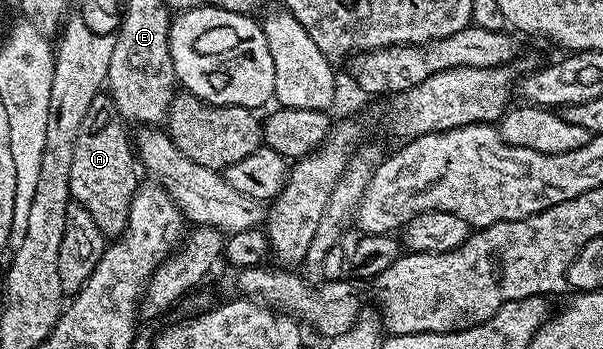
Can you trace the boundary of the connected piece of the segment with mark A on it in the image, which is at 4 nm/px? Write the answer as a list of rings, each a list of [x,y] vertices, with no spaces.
[[[109,94],[93,98],[85,122],[81,122],[81,134],[77,134],[77,146],[73,146],[73,170],[69,173],[71,199],[85,206],[97,222],[104,237],[121,235],[129,222],[129,210],[141,177],[140,161],[136,149],[127,141],[123,115],[117,110],[115,99]]]

